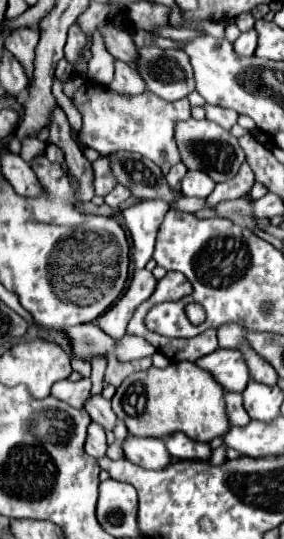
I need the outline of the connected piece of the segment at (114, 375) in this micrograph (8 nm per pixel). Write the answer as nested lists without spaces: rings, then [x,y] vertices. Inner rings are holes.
[[[145,357],[145,359],[139,359],[139,361],[127,361],[127,363],[121,363],[117,359],[111,359],[107,363],[107,371],[105,371],[105,381],[119,387],[123,383],[123,379],[127,379],[127,375],[135,373],[135,371],[145,371],[151,367],[151,359]]]

